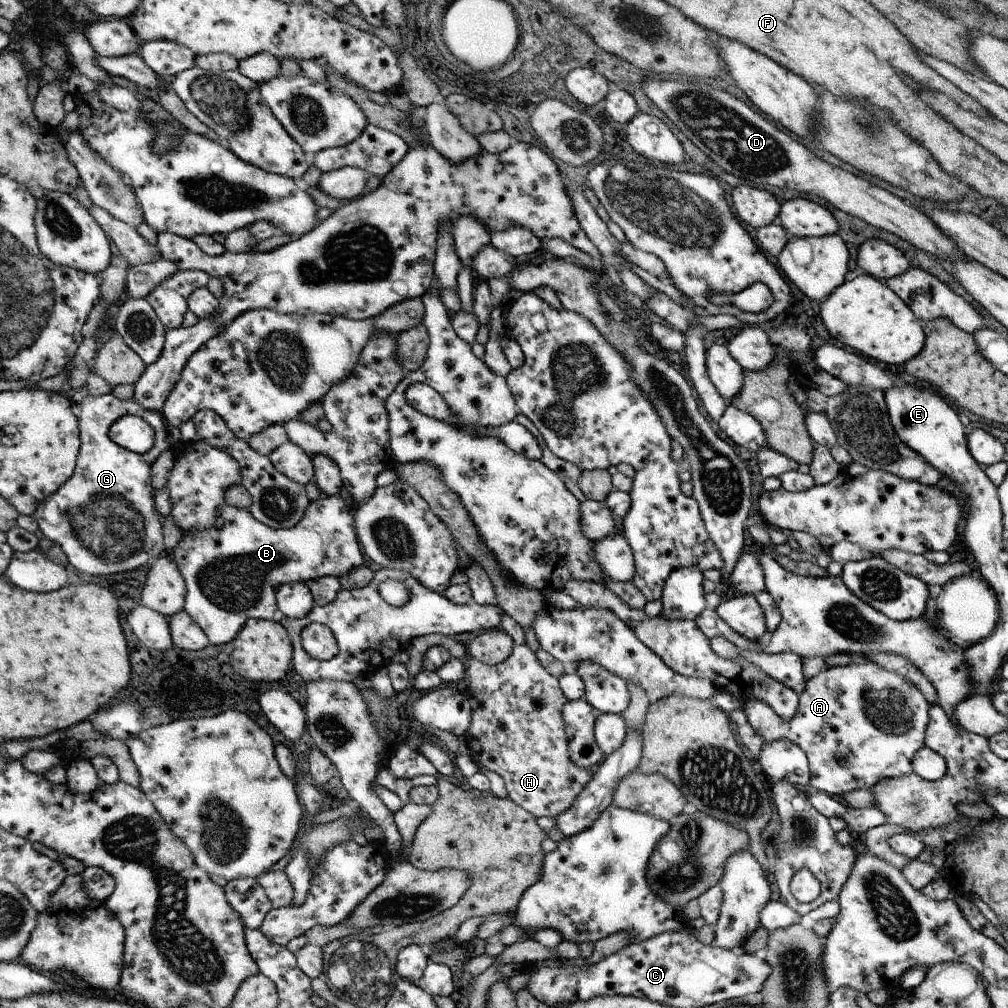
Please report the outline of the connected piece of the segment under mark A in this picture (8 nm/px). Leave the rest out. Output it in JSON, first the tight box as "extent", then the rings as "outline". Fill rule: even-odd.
{"extent":[744,658,931,799],"outline":[[[862,658],[848,666],[827,667],[820,674],[808,679],[806,690],[799,694],[799,705],[794,718],[782,720],[762,700],[752,700],[744,706],[747,722],[760,734],[763,742],[787,740],[794,742],[806,753],[809,785],[820,792],[840,799],[846,792],[872,788],[886,778],[898,779],[913,772],[913,758],[925,746],[926,728],[931,704],[917,686],[894,671],[884,670],[878,663]]]}

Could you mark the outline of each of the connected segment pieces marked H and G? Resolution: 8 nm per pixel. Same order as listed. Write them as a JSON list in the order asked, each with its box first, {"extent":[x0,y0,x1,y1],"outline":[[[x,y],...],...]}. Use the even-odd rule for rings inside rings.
[{"extent":[464,613,593,818],"outline":[[[504,613],[500,628],[513,637],[512,654],[504,662],[494,666],[476,659],[469,659],[466,665],[470,686],[464,693],[469,697],[473,710],[472,724],[466,734],[470,755],[482,771],[495,772],[503,778],[508,790],[508,799],[512,799],[526,812],[530,812],[536,818],[540,816],[558,818],[572,806],[574,799],[588,786],[593,774],[582,766],[576,766],[570,760],[568,736],[562,718],[562,706],[568,700],[560,690],[559,679],[540,664],[536,653],[528,647],[524,638],[524,629],[518,622]]]},{"extent":[33,393,171,576],"outline":[[[113,393],[87,396],[79,406],[81,456],[76,472],[60,491],[41,504],[33,514],[39,528],[66,562],[78,572],[94,576],[138,570],[162,554],[162,517],[154,502],[150,480],[154,460],[171,448],[168,420],[161,412],[148,410],[141,403],[122,400]],[[123,416],[137,416],[154,430],[154,446],[141,454],[128,453],[109,436],[110,427]]]}]

